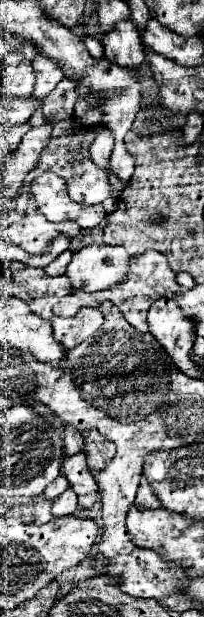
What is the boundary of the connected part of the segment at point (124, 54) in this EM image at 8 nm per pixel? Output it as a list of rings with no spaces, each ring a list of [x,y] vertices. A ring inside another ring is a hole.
[[[122,20],[118,26],[108,30],[102,38],[102,46],[106,50],[106,58],[118,66],[140,68],[146,58],[140,32],[130,20]]]

